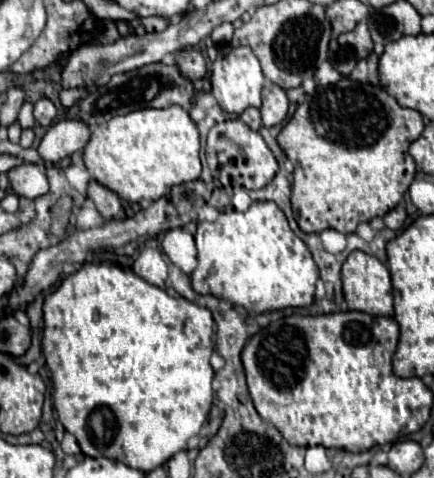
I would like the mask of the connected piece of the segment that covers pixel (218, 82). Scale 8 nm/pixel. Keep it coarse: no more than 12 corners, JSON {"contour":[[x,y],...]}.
{"contour":[[222,45],[212,95],[240,115],[262,105],[264,75],[250,47]]}

